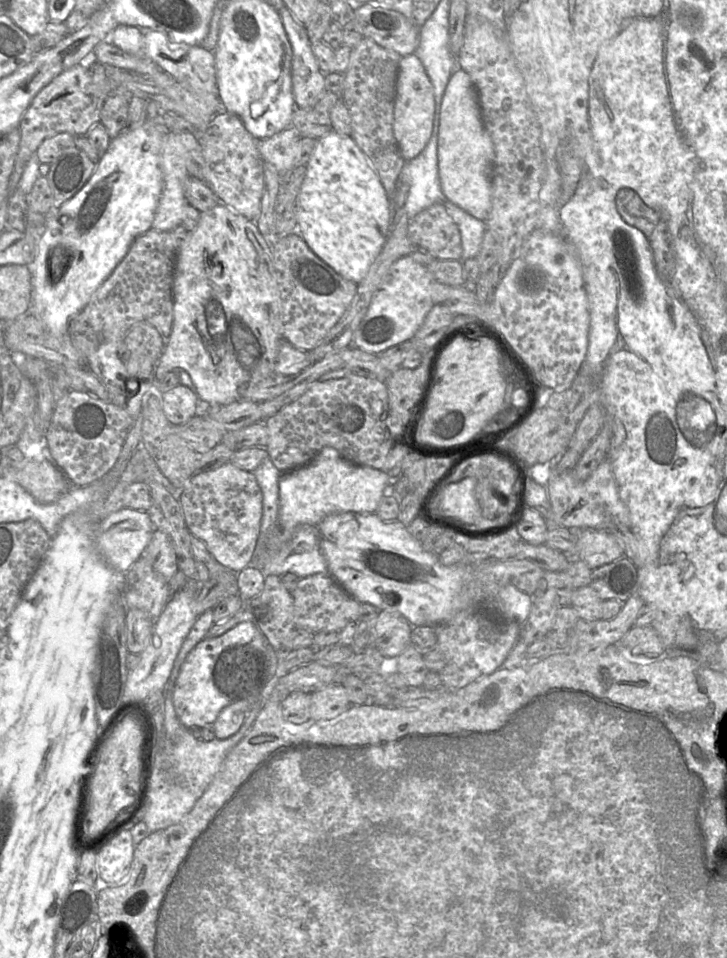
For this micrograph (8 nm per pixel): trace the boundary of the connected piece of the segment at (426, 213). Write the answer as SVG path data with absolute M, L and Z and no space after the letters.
M433 204L412 217L408 236L417 248L425 249L435 259L461 258L459 228L442 204Z

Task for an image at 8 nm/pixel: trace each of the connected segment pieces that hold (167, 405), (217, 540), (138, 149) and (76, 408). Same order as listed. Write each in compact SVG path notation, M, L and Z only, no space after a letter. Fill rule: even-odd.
M178 384L162 393L162 408L168 420L180 425L197 415L204 415L208 404L201 403L194 389Z
M231 462L197 472L182 489L180 505L190 533L204 542L213 558L238 573L252 563L262 519L262 492L253 472L242 470Z
M148 117L143 124L137 126L136 128L128 127L120 135L111 139L108 149L100 157L96 169L93 172L90 179L88 180L88 182L73 198L65 202L60 207L61 218L59 218L59 216L57 215L59 208L56 207L52 207L45 214L45 223L42 228L42 235L40 237L40 242L37 247L37 253L33 262L28 265L32 276L32 294L31 294L31 307L29 311L26 313L28 314L30 312L37 315L41 319L41 321L46 325L46 327L52 332L52 334L61 335L68 332L68 324L70 319L85 307L91 295L106 280L106 278L113 272L116 266L126 256L133 241L138 236L152 228L152 223L154 220L155 212L162 191L162 172L160 166L161 162L160 151L162 137L164 132L171 131L163 127L163 125L160 122L161 119L152 119ZM52 254L55 254L56 257L53 260L50 259L50 256L52 256Z
M70 390L55 403L45 431L51 456L72 485L87 486L105 477L119 457L133 419L123 408L88 392Z

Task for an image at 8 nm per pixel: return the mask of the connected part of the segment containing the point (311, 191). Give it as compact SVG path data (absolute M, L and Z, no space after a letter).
M331 130L317 140L296 198L297 232L343 278L358 284L391 232L390 200L380 178L350 135Z

